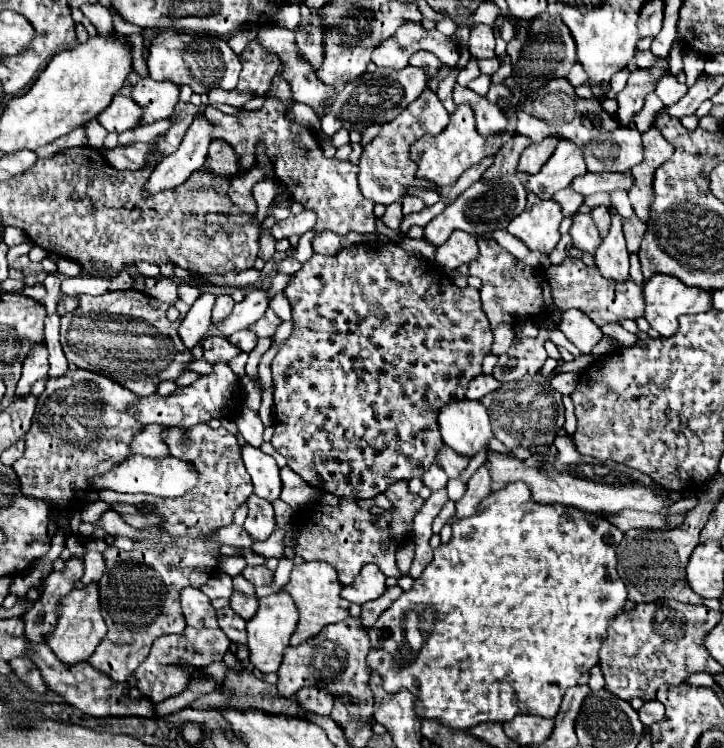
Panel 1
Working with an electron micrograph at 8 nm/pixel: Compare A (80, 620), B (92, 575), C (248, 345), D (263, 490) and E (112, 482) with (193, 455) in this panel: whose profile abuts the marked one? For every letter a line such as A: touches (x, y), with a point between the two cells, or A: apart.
A: touches (103, 621)
B: touches (105, 567)
C: apart
D: touches (246, 470)
E: touches (194, 470)

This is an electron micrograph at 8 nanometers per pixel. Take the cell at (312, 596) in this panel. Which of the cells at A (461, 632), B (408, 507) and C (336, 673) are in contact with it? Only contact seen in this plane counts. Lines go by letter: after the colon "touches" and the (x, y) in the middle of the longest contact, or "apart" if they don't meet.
A: apart
B: touches (329, 565)
C: touches (319, 632)

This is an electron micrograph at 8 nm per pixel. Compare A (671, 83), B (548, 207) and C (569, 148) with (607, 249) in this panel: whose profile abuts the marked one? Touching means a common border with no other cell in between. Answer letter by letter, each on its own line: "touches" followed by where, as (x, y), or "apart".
A: apart
B: apart
C: apart

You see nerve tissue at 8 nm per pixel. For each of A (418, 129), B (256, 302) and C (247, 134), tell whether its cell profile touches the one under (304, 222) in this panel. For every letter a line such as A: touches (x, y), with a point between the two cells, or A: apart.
A: apart
B: apart
C: touches (314, 214)

